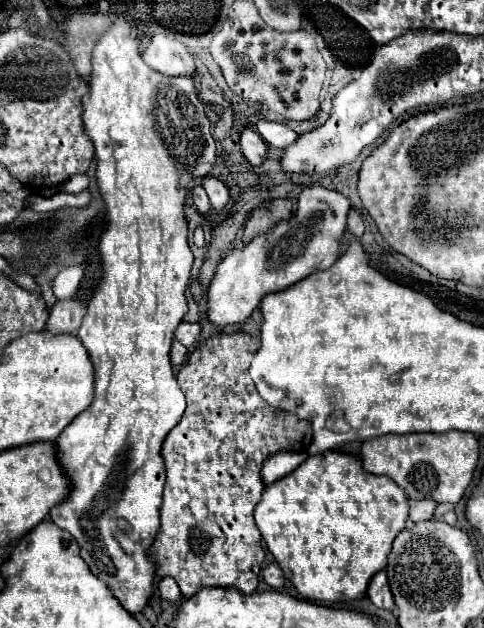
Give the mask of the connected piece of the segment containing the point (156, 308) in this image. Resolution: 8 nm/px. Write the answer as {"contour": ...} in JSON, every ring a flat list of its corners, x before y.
{"contour":[[112,16,112,24,110,28,96,40,96,46,92,50,92,74,90,74,90,84,88,84,88,94,82,98,82,120,84,120,84,132,86,136,92,140,94,144,94,158,98,162,96,166,96,184,98,184,98,192,106,204,106,214,108,214,108,224,98,240,98,250,102,256,102,278,94,290,94,294,88,300,88,310,86,316,82,320,82,326,78,330,78,336,82,340,82,344,86,346,92,364,94,364,94,374,96,374,96,390,94,390,94,400,92,404,78,414,66,428,64,432,56,438,56,446,58,446,58,460,62,464,62,468,66,468,66,474,72,482,72,492,70,498,66,498,66,502,62,502,62,506,56,506,56,510,50,512,52,520,56,526,60,526,62,530,70,532,74,536,74,540,80,544,80,554,86,560,88,568,92,570,94,576,98,576,100,580,106,582,106,586,110,588,110,592,120,600,120,604,130,612,142,612,142,608,146,606,150,594,152,594,152,580,154,580,154,564,148,560,146,550,148,546,152,546,154,536,158,532,158,506,160,506,160,494,164,488,164,462,160,456,160,446,166,438,166,434,178,424,178,420,184,414,184,394,174,378,172,372,172,364,170,364,170,346,174,340,174,332,178,328,178,324,182,324,184,314,188,312,188,302,186,302,186,286,190,280,190,272,192,272,192,264,194,264,194,254,188,246,188,220,184,216,184,206,186,200,190,198,192,190,196,186,200,186,202,178,214,168,216,164,216,142,212,138,212,126,210,120,206,118,204,112,204,104,198,98,196,92,196,80,188,74,184,76,166,76,160,74,158,70,150,68,140,52,138,46,134,42,134,38,130,36,130,24,122,18,122,16]]}

